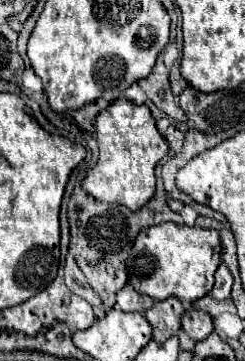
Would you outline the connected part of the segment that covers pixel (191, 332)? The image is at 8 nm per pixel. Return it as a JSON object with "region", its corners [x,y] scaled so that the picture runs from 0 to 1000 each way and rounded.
{"region":[[[771,856],[755,861],[747,884],[739,884],[739,911],[796,945],[837,939],[861,917],[869,917],[869,884],[812,856]]]}

